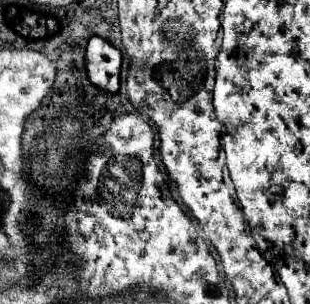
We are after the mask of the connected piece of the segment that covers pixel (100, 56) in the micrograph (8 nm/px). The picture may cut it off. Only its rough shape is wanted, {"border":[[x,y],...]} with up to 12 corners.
{"border":[[101,36],[87,44],[87,76],[119,90],[121,52]]}

